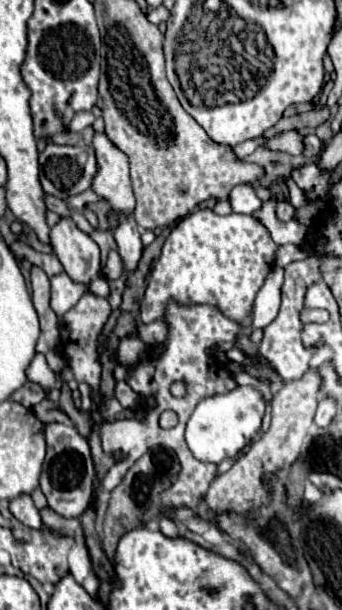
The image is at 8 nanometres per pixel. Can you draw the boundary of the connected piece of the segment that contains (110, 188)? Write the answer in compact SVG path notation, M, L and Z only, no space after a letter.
M94 133L94 149L98 157L98 175L94 177L96 195L112 203L116 211L132 213L134 197L130 193L130 175L128 175L128 159L116 149L110 139L102 133Z

